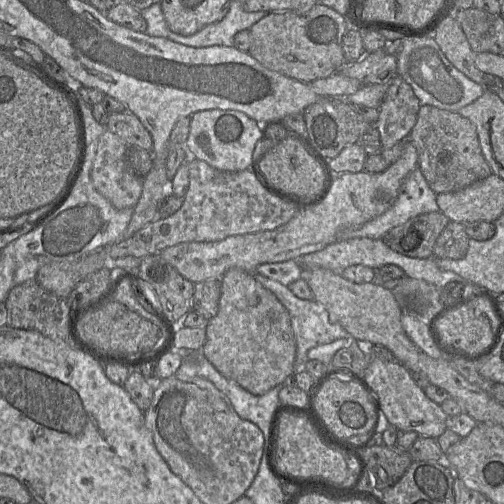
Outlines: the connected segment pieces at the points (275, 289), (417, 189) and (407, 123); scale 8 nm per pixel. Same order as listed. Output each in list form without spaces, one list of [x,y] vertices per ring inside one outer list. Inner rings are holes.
[[[254,272],[251,275],[259,284],[269,290],[279,300],[289,313],[291,327],[296,342],[295,371],[301,370],[304,364],[309,361],[307,359],[307,353],[310,349],[319,345],[329,344],[338,339],[351,340],[351,344],[357,342],[360,349],[365,352],[365,354],[370,355],[370,349],[374,345],[365,341],[356,341],[340,324],[332,322],[328,311],[322,304],[317,301],[299,299],[288,289],[287,286],[261,276],[257,272]]]
[[[419,166],[403,181],[393,205],[383,214],[352,232],[352,238],[382,238],[394,227],[419,215],[438,212],[435,192],[430,188]]]
[[[400,76],[386,85],[384,100],[378,108],[379,118],[374,124],[379,131],[382,148],[408,139],[420,107],[412,87]]]

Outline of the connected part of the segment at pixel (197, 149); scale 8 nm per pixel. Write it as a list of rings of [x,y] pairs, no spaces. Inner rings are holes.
[[[206,110],[193,114],[190,119],[186,147],[197,160],[204,161],[209,166],[223,172],[250,171],[254,165],[255,151],[258,145],[264,141],[261,124],[237,110]]]

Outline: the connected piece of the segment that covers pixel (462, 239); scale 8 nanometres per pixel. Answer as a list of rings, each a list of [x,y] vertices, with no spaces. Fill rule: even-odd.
[[[451,221],[439,235],[433,248],[433,258],[458,260],[466,256],[469,237],[465,225]]]

